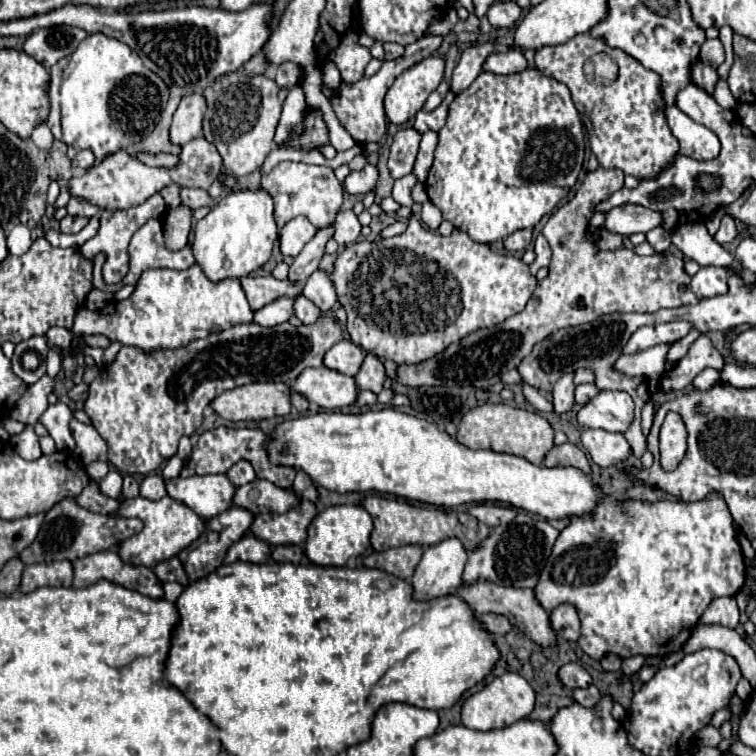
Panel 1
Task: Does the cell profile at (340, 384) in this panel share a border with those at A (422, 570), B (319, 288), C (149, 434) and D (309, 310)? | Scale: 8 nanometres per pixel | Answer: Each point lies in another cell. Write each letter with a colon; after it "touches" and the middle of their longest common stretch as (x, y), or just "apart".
A: apart
B: apart
C: touches (304, 370)
D: apart

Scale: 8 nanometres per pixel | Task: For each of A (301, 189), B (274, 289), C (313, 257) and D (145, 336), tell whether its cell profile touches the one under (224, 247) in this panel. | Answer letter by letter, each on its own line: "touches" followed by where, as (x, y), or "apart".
A: touches (273, 205)
B: touches (247, 275)
C: apart
D: touches (212, 280)

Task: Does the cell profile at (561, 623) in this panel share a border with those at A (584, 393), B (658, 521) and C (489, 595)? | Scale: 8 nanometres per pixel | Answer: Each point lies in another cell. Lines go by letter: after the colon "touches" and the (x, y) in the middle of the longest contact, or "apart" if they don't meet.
A: apart
B: touches (577, 614)
C: touches (550, 624)

